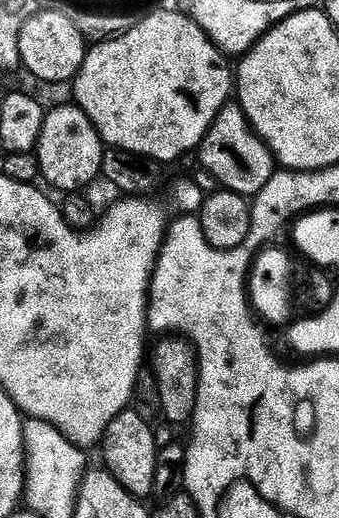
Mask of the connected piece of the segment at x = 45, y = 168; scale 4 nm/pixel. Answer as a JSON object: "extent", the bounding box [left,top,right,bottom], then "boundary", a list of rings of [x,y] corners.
{"extent":[37,104,105,192],"boundary":[[[68,104],[56,110],[48,109],[43,116],[43,127],[37,147],[39,172],[47,186],[66,192],[79,192],[100,177],[105,143],[94,124],[79,106]]]}

